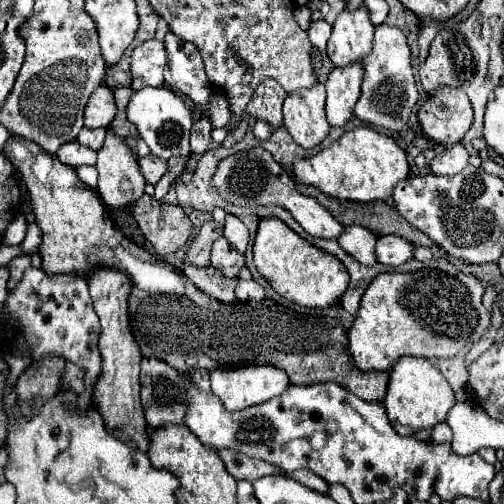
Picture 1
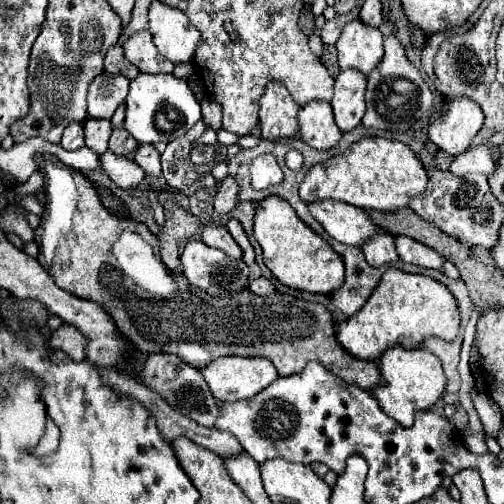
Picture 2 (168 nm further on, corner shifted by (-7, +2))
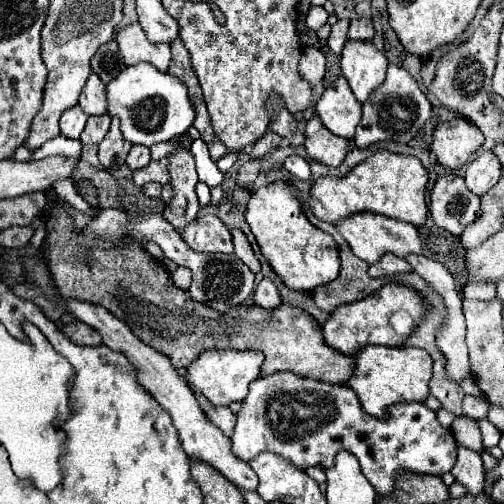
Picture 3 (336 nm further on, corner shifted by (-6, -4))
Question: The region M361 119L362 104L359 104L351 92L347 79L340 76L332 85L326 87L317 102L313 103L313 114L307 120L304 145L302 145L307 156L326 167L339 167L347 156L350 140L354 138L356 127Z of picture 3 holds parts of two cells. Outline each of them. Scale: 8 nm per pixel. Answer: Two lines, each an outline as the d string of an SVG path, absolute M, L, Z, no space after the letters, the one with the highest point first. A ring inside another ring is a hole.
M340 76L313 103L313 113L331 133L352 140L362 119L362 104L351 92L347 79Z
M314 113L308 118L302 147L310 159L326 167L339 167L347 156L349 145L349 139L331 133Z

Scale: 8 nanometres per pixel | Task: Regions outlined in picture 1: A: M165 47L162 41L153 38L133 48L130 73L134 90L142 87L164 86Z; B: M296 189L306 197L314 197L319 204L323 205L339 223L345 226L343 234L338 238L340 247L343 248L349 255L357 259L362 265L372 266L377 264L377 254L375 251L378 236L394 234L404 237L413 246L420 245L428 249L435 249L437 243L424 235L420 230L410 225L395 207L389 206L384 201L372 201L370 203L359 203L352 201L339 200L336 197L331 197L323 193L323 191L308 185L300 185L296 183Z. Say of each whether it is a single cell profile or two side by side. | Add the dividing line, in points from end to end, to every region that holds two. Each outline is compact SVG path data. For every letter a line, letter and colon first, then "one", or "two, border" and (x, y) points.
A: one
B: two, border (345, 226), (361, 224), (377, 236)

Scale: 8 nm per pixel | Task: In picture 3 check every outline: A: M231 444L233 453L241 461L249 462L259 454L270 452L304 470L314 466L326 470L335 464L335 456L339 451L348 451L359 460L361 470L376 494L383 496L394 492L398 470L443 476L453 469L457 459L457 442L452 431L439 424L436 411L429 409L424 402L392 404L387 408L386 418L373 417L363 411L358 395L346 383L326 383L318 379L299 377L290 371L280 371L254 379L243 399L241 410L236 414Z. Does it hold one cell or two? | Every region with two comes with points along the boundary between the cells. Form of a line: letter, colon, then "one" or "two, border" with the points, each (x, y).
A: one

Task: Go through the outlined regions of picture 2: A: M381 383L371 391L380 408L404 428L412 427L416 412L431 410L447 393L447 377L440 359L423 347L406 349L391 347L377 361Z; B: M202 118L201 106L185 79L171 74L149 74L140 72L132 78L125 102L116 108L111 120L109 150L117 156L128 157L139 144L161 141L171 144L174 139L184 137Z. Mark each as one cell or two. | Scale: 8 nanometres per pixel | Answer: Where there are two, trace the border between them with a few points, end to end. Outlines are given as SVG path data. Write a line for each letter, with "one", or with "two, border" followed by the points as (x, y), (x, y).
A: one
B: two, border (124, 103), (123, 125), (139, 143)

